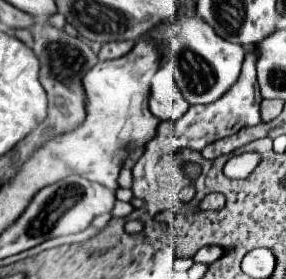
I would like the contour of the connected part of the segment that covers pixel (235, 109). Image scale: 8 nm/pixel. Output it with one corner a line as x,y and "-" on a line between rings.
250,47
246,51
246,59
244,59
242,73
240,73
238,81
218,101
208,103
208,105
194,105
188,109
188,113
182,119
178,119
174,123
162,121
158,125
156,137
146,145
146,153
140,157
140,161
132,169
132,193
134,193
134,197
140,197
140,199
146,197
148,179
146,179
144,169
152,159
158,159
160,153
166,155
168,159
172,159
176,153
180,153
186,147
194,149
194,151
202,151
206,145
210,145
218,139
224,139
232,133
238,133
242,128
254,127
260,123
260,99
258,99
258,91
256,91
256,59
258,59
258,49

